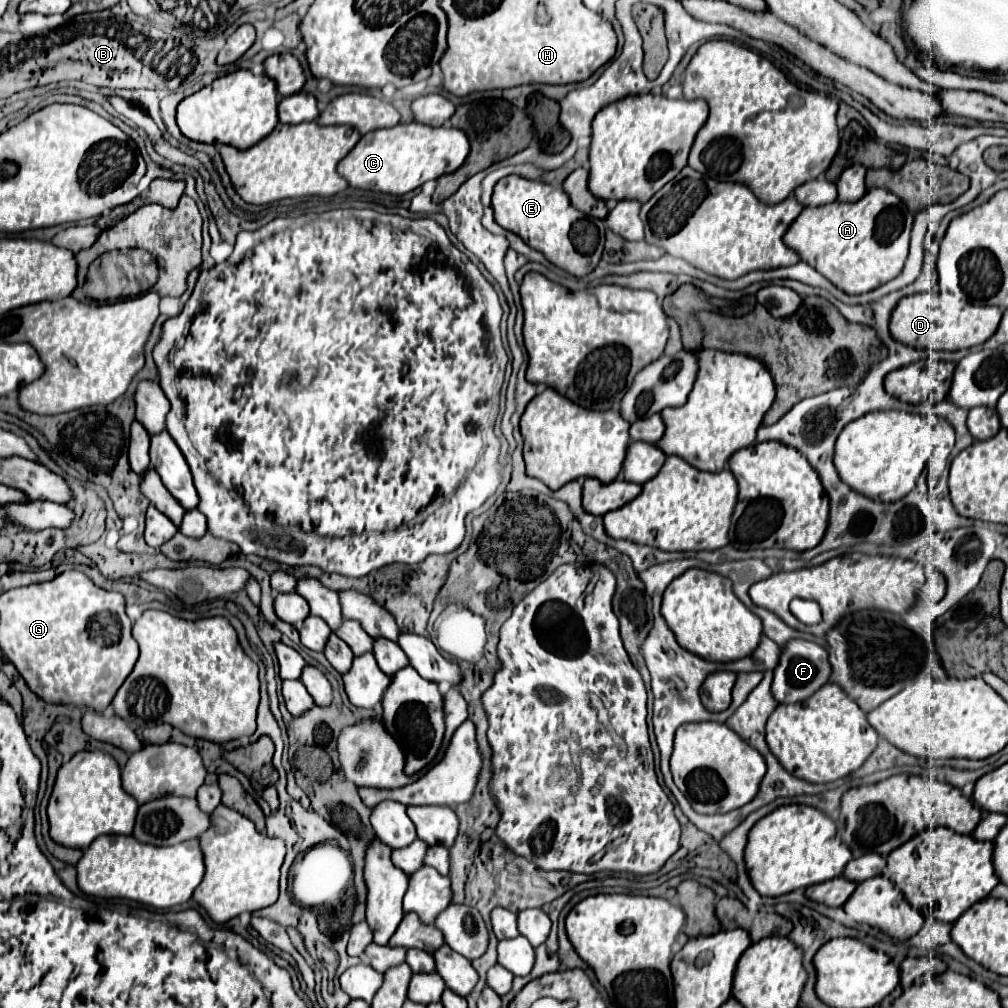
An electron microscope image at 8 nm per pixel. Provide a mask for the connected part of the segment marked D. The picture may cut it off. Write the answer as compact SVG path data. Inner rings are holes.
M926 291L918 295L902 297L890 317L890 335L916 349L940 349L958 351L970 349L988 341L1000 323L1002 311L998 307L976 307L964 301L964 293L952 291L952 295L940 295L940 291Z

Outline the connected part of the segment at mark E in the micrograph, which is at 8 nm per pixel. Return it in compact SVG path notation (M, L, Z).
M508 175L494 187L492 209L494 221L500 227L524 237L528 245L540 251L556 267L568 271L574 277L584 277L596 269L604 249L604 223L602 219L592 219L576 211L562 189L542 181Z

